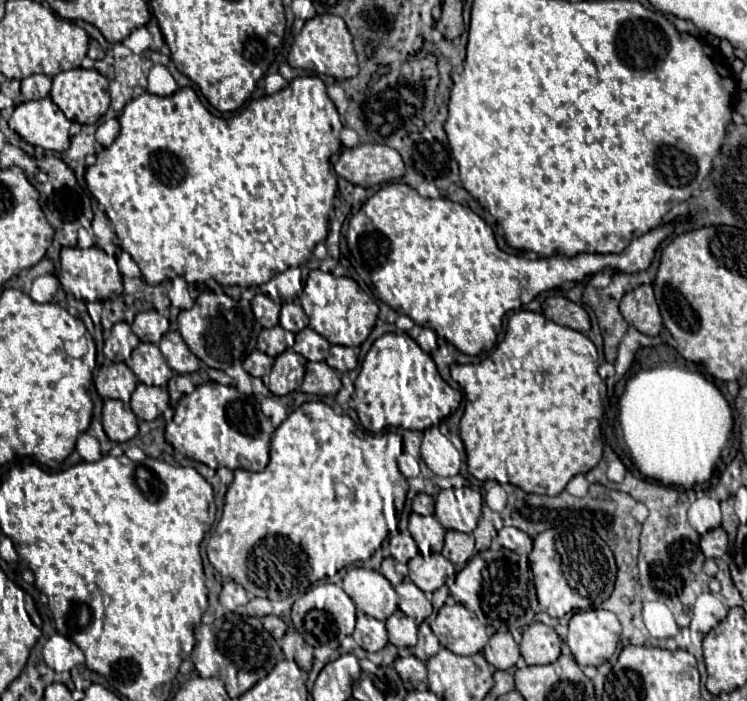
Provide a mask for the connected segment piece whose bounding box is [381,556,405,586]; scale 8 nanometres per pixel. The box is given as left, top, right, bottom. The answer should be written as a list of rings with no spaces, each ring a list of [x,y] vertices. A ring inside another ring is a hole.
[[[389,556],[389,558],[385,558],[385,560],[383,560],[383,564],[381,564],[381,574],[383,574],[383,576],[385,576],[393,586],[395,586],[395,584],[399,584],[401,580],[405,580],[405,576],[403,576],[403,574],[399,574],[399,572],[395,570],[395,564],[397,564],[397,562],[395,562],[391,556]]]

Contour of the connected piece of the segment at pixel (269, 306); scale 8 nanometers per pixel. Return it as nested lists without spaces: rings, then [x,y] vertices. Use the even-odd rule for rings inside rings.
[[[257,294],[257,296],[251,300],[251,308],[253,308],[255,320],[257,320],[263,328],[273,328],[273,326],[279,324],[279,310],[281,310],[281,306],[275,304],[269,296]]]

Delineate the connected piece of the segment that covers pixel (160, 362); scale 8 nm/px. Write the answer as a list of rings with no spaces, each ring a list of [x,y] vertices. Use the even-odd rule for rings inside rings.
[[[141,342],[133,350],[129,368],[133,370],[137,380],[147,386],[167,386],[169,378],[173,376],[173,370],[161,356],[161,350],[155,344],[145,344],[145,342]]]

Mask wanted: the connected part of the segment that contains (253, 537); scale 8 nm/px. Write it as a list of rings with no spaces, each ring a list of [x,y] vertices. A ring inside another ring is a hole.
[[[319,400],[301,404],[275,430],[273,440],[271,440],[271,460],[269,460],[267,468],[261,470],[261,472],[247,472],[247,470],[241,470],[241,468],[235,470],[235,480],[231,482],[231,486],[227,488],[227,494],[225,494],[223,516],[221,516],[221,520],[217,523],[215,531],[209,540],[209,544],[207,544],[209,562],[213,564],[213,568],[223,578],[231,578],[233,582],[241,584],[247,590],[247,594],[263,596],[263,598],[269,598],[269,600],[283,600],[287,596],[305,594],[307,588],[311,584],[315,584],[317,580],[323,580],[327,576],[327,572],[337,572],[337,570],[341,570],[345,566],[351,566],[353,562],[369,560],[373,556],[373,552],[377,548],[381,548],[381,542],[395,534],[395,531],[398,531],[398,513],[401,513],[404,508],[408,492],[407,479],[401,474],[397,465],[397,459],[402,452],[402,437],[399,434],[395,434],[395,432],[384,432],[380,435],[371,434],[371,432],[363,430],[361,426],[357,426],[349,416],[335,414],[331,406],[327,406],[325,402],[319,402]]]

